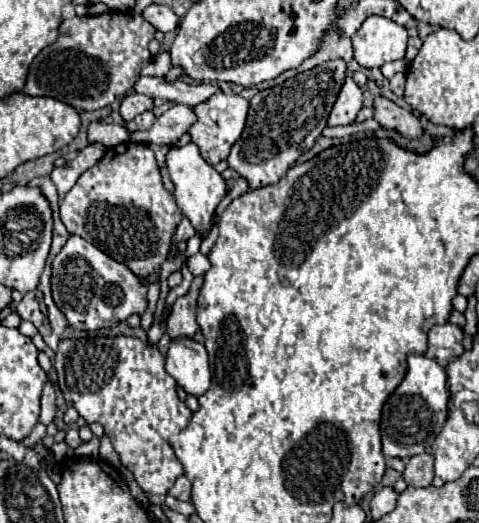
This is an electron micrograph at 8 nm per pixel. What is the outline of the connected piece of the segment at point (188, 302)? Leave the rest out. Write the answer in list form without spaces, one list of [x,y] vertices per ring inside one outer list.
[[[202,275],[194,277],[188,293],[176,299],[166,325],[166,333],[170,335],[170,339],[180,339],[180,337],[194,339],[200,333],[200,325],[196,321],[196,301],[198,301],[202,283],[204,283]]]

